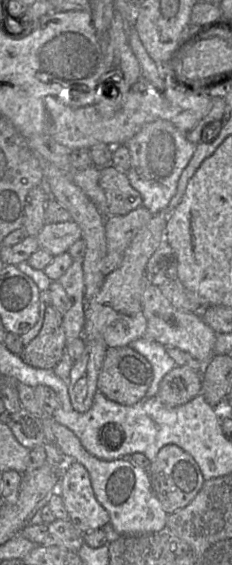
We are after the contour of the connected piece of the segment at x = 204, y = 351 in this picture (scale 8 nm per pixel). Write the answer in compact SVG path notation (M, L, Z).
M146 271L141 305L147 321L145 337L157 341L164 347L179 348L202 364L206 364L212 358L216 341L215 331L203 321L201 314L174 308L163 296L158 286L146 282Z

